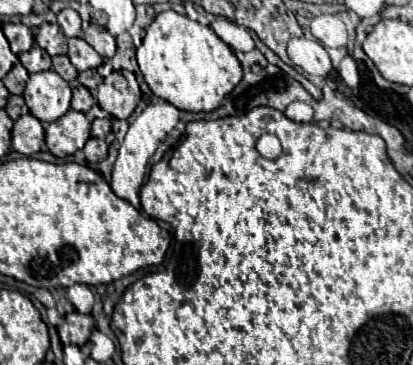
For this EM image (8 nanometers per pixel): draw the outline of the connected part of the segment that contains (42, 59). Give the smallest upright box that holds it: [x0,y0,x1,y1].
[19,45,52,73]

